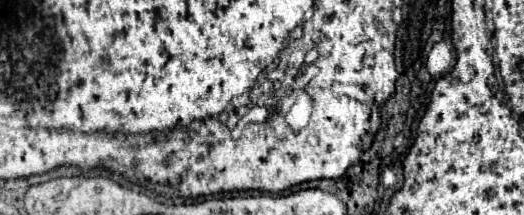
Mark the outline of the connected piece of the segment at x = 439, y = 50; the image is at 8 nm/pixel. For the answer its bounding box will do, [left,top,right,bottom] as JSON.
[426,41,452,76]

